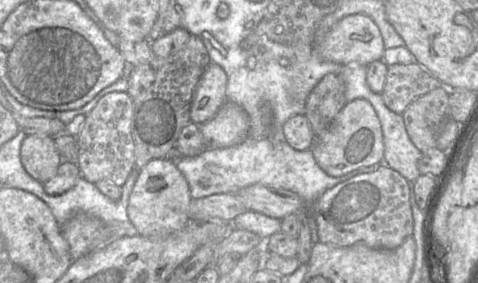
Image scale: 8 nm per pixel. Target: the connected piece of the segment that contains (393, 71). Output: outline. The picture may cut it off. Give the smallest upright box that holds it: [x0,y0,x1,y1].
[381,64,441,115]

